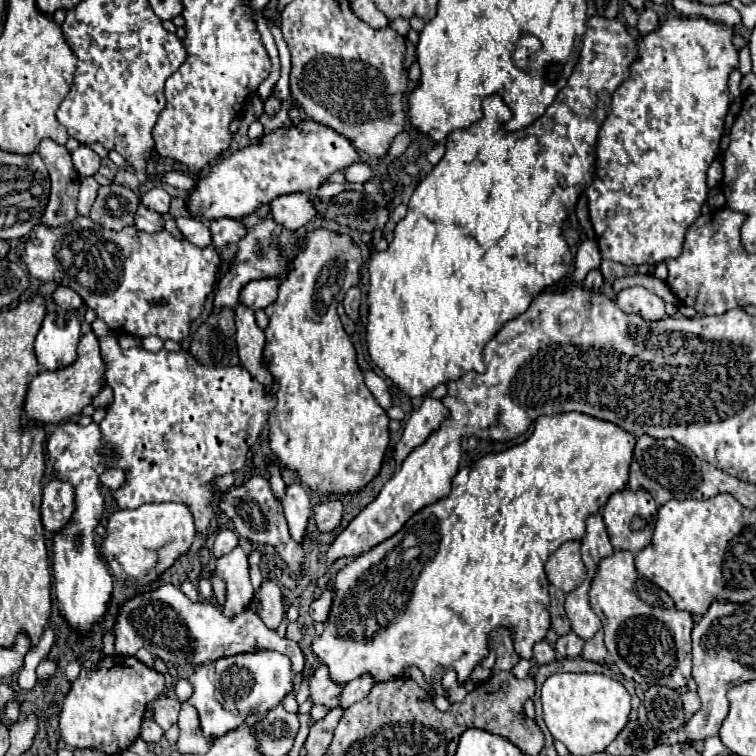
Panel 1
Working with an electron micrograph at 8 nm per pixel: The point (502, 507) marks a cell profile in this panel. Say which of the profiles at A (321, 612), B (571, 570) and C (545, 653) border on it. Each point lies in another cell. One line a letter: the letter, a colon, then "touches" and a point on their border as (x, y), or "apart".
A: touches (332, 604)
B: touches (553, 552)
C: touches (533, 647)

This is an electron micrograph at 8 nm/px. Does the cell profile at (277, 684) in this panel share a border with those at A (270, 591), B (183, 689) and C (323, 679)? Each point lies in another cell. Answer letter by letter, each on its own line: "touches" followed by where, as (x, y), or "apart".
A: apart
B: touches (192, 685)
C: apart

